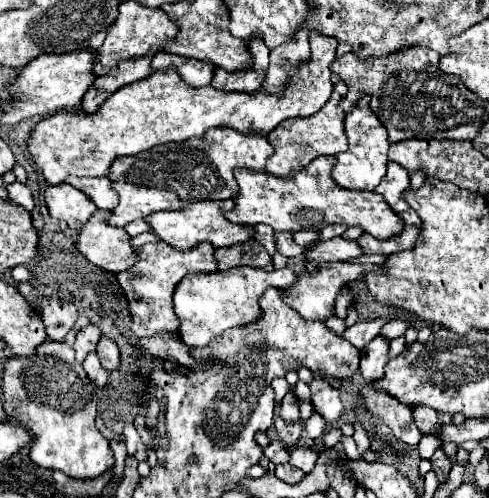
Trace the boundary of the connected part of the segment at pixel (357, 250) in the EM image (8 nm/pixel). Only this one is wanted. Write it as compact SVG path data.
M332 238L326 242L316 242L310 246L310 250L306 252L306 260L308 262L344 262L344 260L352 260L364 256L362 246L358 246L356 240L348 240L348 238Z

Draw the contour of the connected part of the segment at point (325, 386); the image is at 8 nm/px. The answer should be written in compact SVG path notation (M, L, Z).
M320 378L312 380L310 390L312 390L312 404L316 412L332 426L342 416L342 402L338 390Z

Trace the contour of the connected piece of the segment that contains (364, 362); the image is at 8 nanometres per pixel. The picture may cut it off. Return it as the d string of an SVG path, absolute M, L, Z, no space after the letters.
M376 336L376 338L362 350L360 374L364 376L366 382L374 382L376 378L382 378L382 376L384 376L386 352L388 352L388 342L386 342L382 336Z

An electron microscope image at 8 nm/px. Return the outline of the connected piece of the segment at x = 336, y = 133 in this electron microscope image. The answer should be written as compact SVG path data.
M338 82L334 84L334 92L328 100L328 104L314 116L308 118L292 118L292 120L284 120L280 126L276 126L266 138L268 142L276 148L274 156L268 160L266 164L266 172L278 176L278 178L286 178L294 172L298 172L300 168L304 168L310 160L314 160L316 156L336 156L344 150L348 150L348 138L344 136L344 110L340 108L340 102L346 98L346 84Z

